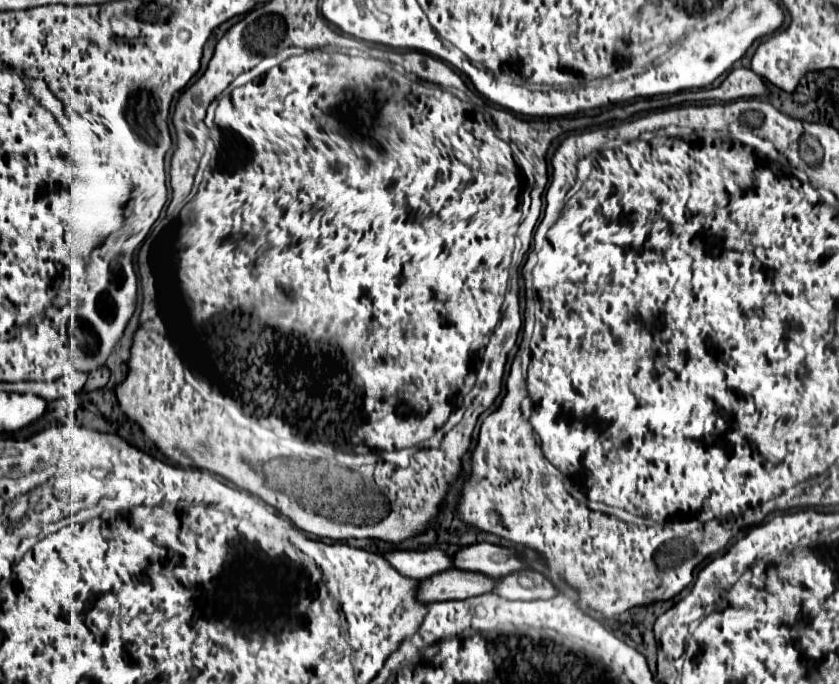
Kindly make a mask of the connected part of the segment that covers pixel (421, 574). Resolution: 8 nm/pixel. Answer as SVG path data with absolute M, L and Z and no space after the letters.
M434 547L426 551L392 551L392 553L386 553L386 559L402 575L418 581L454 567L452 557L446 555L442 549L434 549Z

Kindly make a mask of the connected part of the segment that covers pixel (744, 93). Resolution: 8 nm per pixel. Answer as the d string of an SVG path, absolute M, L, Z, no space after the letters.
M734 69L720 87L696 91L696 101L734 101L762 95L770 95L770 91L760 75L756 75L752 69Z

